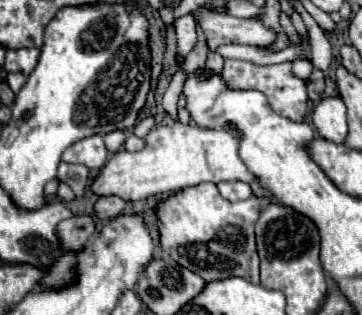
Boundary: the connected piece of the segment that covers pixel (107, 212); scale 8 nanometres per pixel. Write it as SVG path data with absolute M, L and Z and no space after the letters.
M108 195L108 197L100 197L98 203L94 205L94 213L100 219L114 219L118 217L126 207L126 201L116 197L116 195Z

